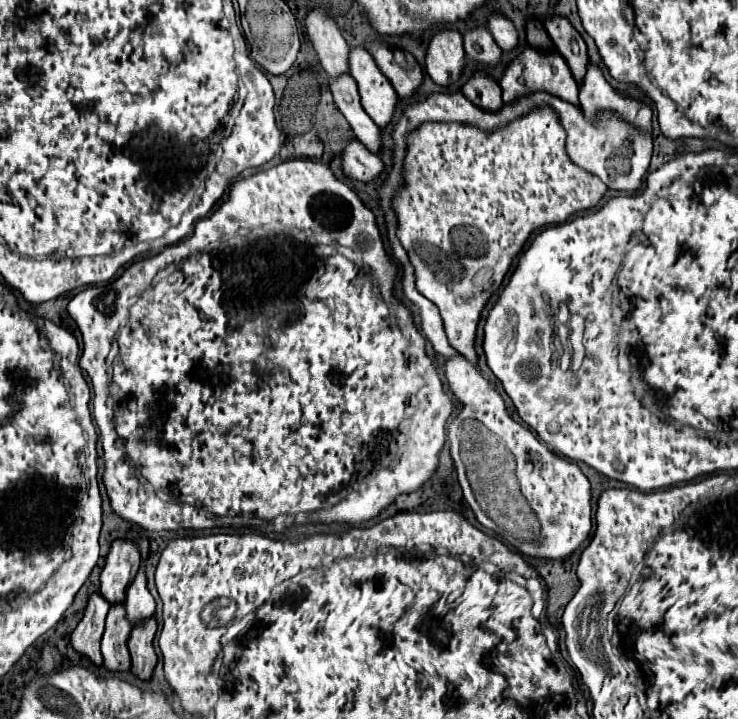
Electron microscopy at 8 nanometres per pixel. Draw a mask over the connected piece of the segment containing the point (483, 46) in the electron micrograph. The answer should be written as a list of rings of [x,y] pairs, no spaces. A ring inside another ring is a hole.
[[[475,26],[463,32],[463,42],[465,42],[465,52],[477,62],[497,64],[501,58],[501,48],[495,44],[493,36],[483,26]]]

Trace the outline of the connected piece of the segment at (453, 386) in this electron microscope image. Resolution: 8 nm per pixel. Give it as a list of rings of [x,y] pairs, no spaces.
[[[463,354],[447,356],[443,374],[449,390],[455,394],[461,410],[447,423],[447,437],[463,496],[471,506],[475,518],[485,528],[493,530],[517,552],[531,558],[567,560],[591,534],[591,484],[577,464],[557,456],[541,444],[529,428],[513,422],[505,410],[501,394],[489,384],[481,370],[471,364]]]

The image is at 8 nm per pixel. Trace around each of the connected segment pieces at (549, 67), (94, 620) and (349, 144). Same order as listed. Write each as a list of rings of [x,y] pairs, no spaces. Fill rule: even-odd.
[[[525,46],[521,48],[521,52],[517,54],[517,58],[513,58],[505,70],[503,76],[499,78],[499,86],[503,90],[503,102],[513,102],[517,96],[535,92],[535,90],[545,90],[551,92],[571,104],[579,104],[577,100],[577,82],[565,62],[565,58],[553,50],[551,54],[539,54],[539,50],[535,50],[533,46]]]
[[[93,592],[89,596],[85,616],[77,624],[71,634],[71,644],[77,652],[85,654],[93,664],[101,666],[103,658],[99,652],[99,642],[105,628],[105,616],[109,612],[109,602],[101,596],[101,592]]]
[[[351,138],[343,144],[341,170],[345,176],[351,176],[361,182],[371,182],[381,174],[383,162],[377,154],[367,150],[357,138]]]

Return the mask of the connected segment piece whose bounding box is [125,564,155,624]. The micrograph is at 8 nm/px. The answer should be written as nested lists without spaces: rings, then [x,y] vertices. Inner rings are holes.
[[[145,564],[139,566],[139,572],[133,580],[133,584],[127,590],[125,598],[125,608],[127,608],[127,618],[131,624],[139,622],[141,618],[147,618],[149,614],[155,612],[155,600],[147,588],[147,578],[145,578]]]

